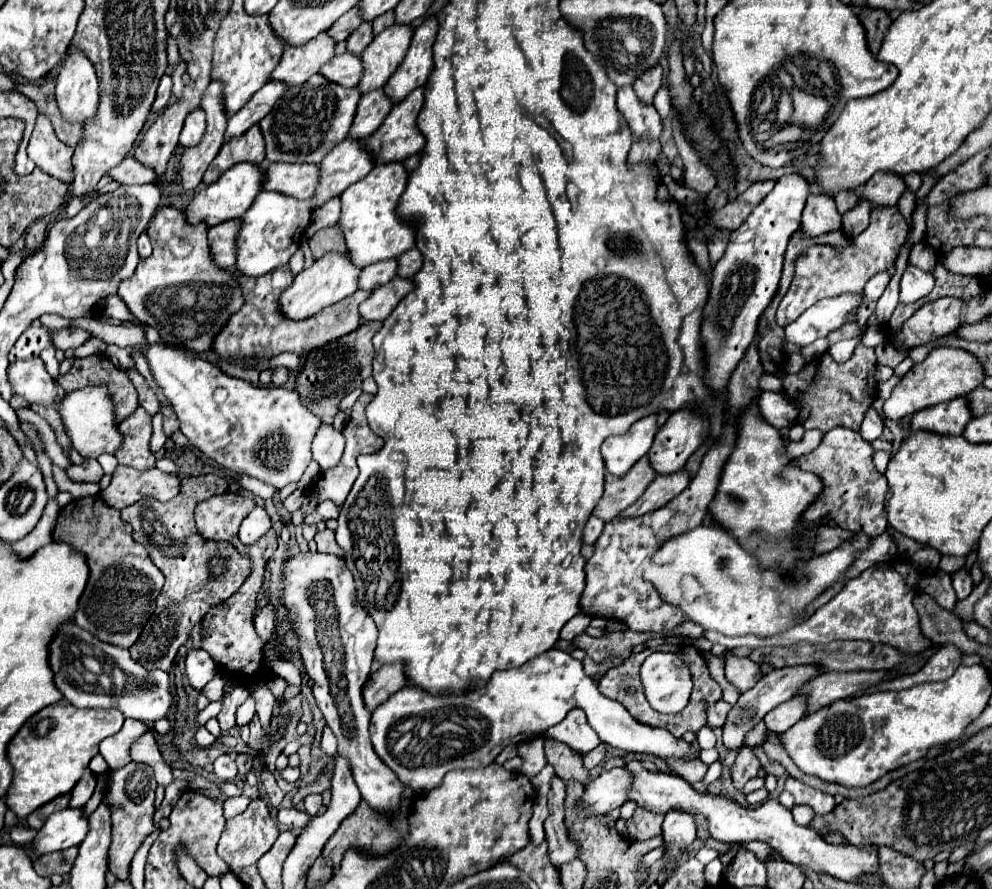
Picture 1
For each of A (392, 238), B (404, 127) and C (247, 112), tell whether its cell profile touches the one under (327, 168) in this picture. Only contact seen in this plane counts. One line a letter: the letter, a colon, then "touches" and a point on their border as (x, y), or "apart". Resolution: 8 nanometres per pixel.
A: touches (357, 181)
B: touches (368, 151)
C: apart

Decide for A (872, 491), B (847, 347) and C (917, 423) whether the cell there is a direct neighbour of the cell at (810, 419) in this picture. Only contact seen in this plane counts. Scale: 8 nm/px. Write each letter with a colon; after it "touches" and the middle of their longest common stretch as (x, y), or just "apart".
A: touches (842, 426)
B: touches (848, 358)
C: apart

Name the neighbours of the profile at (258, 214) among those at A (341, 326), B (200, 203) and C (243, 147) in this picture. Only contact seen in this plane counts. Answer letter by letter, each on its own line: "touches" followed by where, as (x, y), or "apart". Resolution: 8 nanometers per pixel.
A: touches (262, 275)
B: touches (250, 204)
C: apart

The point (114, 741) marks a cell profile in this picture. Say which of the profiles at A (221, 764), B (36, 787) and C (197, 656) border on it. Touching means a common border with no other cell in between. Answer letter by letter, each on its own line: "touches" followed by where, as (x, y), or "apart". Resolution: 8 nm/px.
A: apart
B: touches (110, 735)
C: apart

